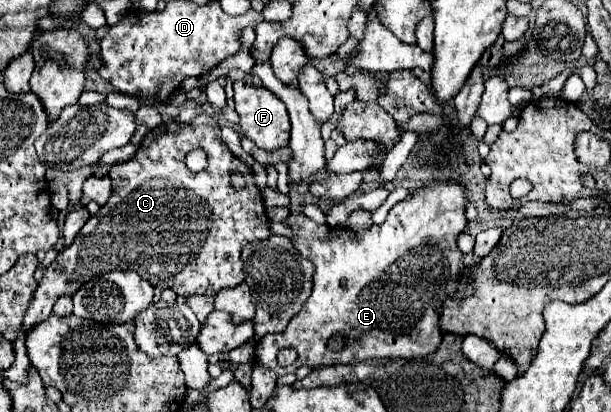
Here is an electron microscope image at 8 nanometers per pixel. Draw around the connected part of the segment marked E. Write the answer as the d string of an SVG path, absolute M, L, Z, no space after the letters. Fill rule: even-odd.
M431 185L427 189L417 189L411 199L395 205L381 225L373 225L367 231L333 229L329 225L319 225L305 217L301 207L291 209L289 217L283 223L289 225L293 231L293 247L297 247L297 251L301 251L301 255L305 255L315 265L313 295L303 305L301 313L297 313L289 321L287 329L281 335L265 335L261 339L255 349L257 361L281 377L285 373L293 373L301 365L319 369L329 363L351 363L371 357L425 357L437 351L443 339L439 315L445 299L465 299L469 287L461 281L467 265L463 263L463 253L457 247L457 237L463 233L463 227L467 223L465 205L467 193L461 185ZM331 335L341 335L345 339L345 349L341 353L333 353L327 349L327 341ZM283 347L295 347L299 357L293 365L281 367L279 373L277 351Z

